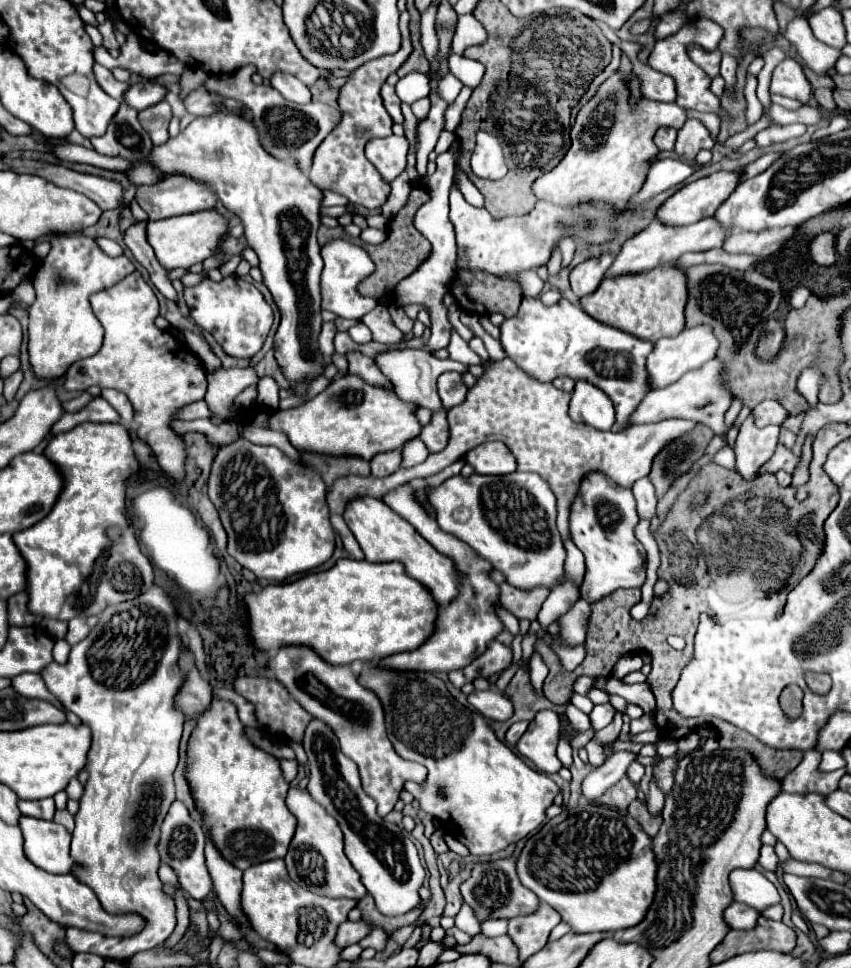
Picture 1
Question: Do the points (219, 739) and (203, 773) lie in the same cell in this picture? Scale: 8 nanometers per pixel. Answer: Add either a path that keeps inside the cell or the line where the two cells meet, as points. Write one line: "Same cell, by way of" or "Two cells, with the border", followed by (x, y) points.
Same cell, by way of (216, 761)

